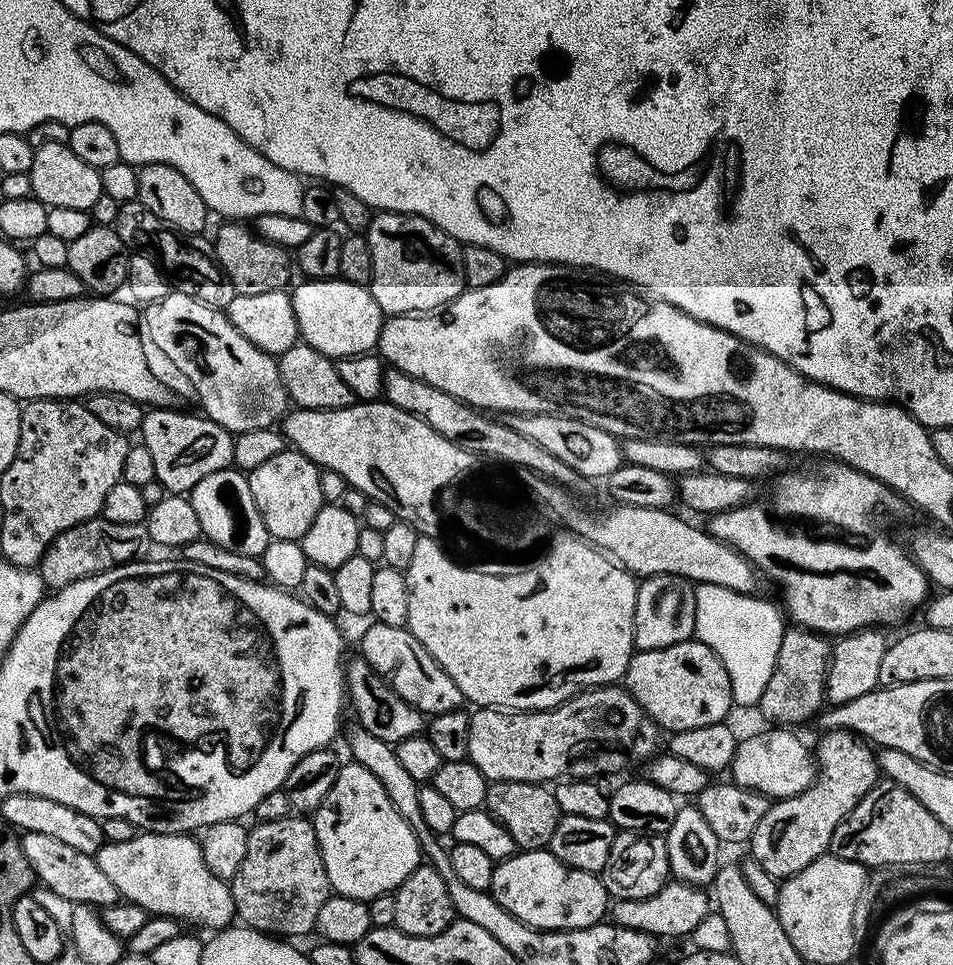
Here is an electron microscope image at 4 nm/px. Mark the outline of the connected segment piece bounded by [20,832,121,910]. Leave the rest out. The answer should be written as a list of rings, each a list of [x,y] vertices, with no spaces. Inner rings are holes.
[[[24,832],[20,836],[20,845],[30,866],[36,871],[37,881],[58,894],[58,898],[66,898],[72,905],[91,904],[100,910],[121,899],[114,882],[110,882],[109,876],[98,867],[95,856],[82,854],[82,850],[73,850],[68,843],[40,833]]]

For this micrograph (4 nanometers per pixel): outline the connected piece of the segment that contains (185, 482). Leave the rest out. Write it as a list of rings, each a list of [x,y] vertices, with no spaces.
[[[156,406],[145,411],[139,435],[146,450],[150,450],[156,480],[162,482],[170,494],[188,494],[202,482],[202,478],[206,478],[206,474],[214,474],[232,464],[234,436],[203,414],[191,416],[174,409],[172,406]]]

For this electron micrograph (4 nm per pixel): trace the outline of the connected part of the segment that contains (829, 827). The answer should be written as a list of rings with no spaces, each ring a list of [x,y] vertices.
[[[825,731],[820,745],[815,745],[816,780],[802,794],[775,801],[766,818],[758,822],[750,841],[751,859],[766,870],[766,874],[787,878],[806,870],[810,862],[825,855],[832,847],[834,830],[858,806],[858,802],[881,779],[877,753],[869,741],[854,732]]]

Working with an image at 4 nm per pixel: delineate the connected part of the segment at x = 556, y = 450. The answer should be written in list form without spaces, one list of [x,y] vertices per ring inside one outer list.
[[[512,414],[506,422],[518,434],[530,438],[530,442],[538,442],[546,454],[554,454],[554,458],[566,462],[578,474],[588,477],[589,481],[607,481],[614,470],[618,470],[622,463],[622,444],[617,437],[610,435],[606,430],[598,430],[598,426],[590,426],[581,420],[566,418],[565,416],[521,416]]]

